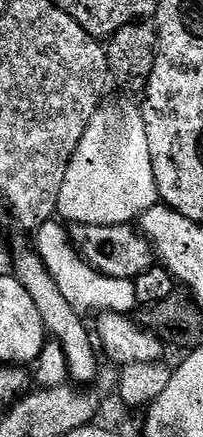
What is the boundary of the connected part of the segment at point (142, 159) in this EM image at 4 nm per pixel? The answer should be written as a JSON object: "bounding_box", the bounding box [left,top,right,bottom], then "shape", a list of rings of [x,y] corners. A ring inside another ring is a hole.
{"bounding_box":[58,102,159,225],"shape":[[[137,102],[122,103],[119,107],[103,106],[92,117],[68,165],[68,171],[64,173],[64,183],[60,185],[58,215],[66,218],[70,225],[130,225],[141,220],[144,212],[159,206],[159,203],[156,177],[152,173],[152,153],[148,149],[148,133],[144,129],[141,106]]]}

